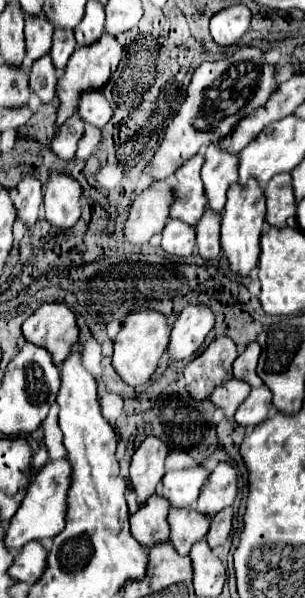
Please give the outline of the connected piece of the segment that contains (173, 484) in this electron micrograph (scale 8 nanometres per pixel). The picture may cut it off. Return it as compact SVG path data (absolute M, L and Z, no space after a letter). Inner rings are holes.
M202 465L182 471L168 471L162 479L162 495L172 507L194 507L210 473L212 471Z

